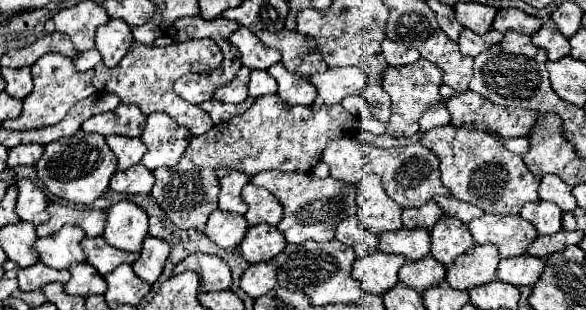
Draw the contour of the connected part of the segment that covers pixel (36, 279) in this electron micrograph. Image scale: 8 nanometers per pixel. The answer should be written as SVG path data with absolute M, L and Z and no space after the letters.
M36 262L34 266L18 270L20 290L24 290L24 292L42 288L42 286L46 286L50 282L66 284L68 280L70 280L70 272L68 270L54 270L54 268L48 268L46 264L42 264L42 262Z

